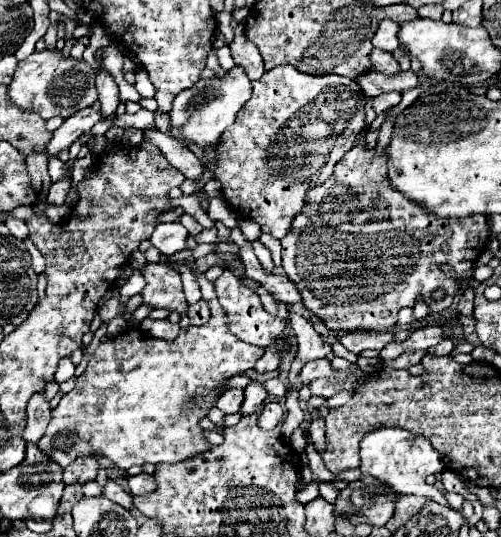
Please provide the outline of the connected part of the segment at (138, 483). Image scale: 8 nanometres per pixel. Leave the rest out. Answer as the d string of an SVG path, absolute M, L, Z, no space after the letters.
M140 473L128 478L129 491L133 496L147 495L151 491L157 489L157 483L153 479L153 475Z

